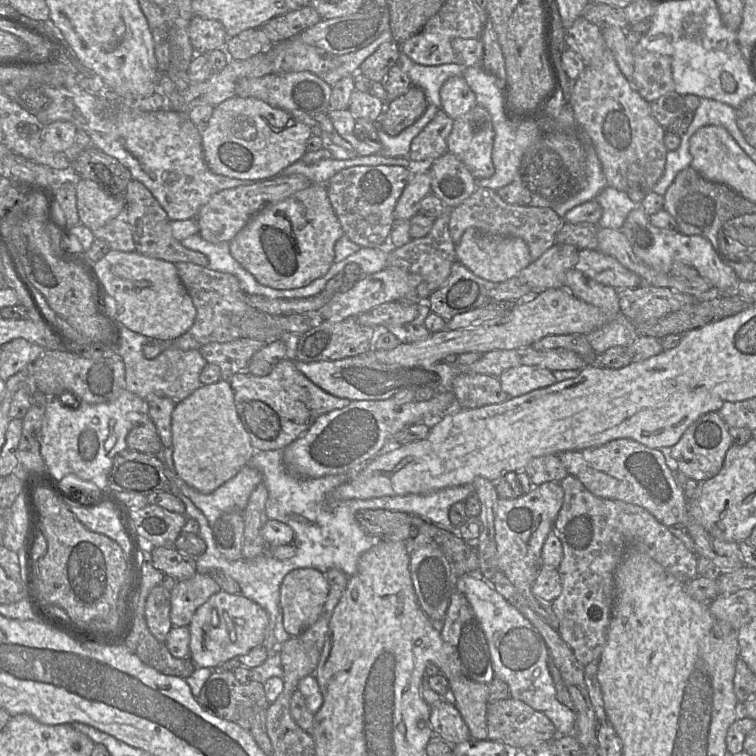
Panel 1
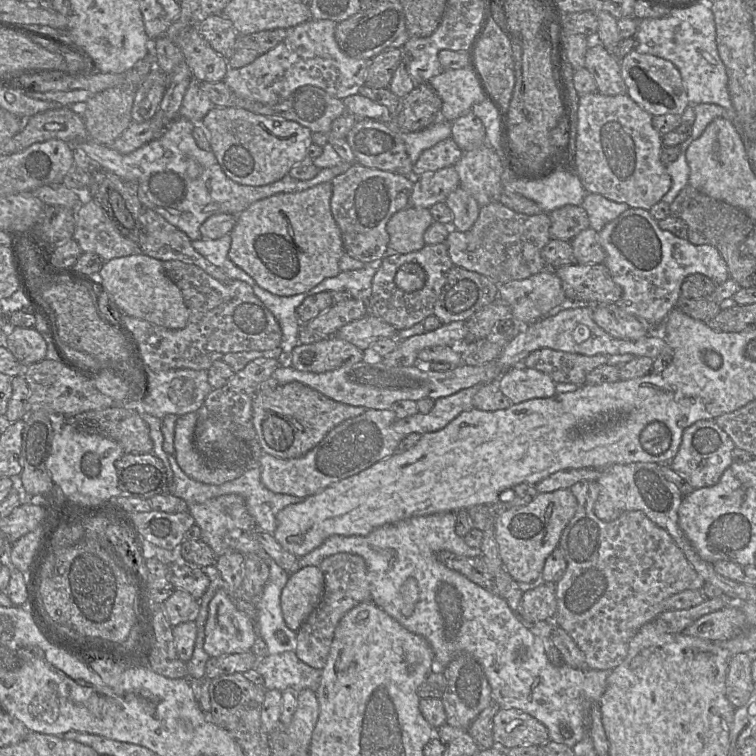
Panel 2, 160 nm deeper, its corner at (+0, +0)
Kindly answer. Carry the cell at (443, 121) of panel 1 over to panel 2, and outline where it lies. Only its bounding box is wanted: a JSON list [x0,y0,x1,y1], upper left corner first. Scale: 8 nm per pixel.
[413,138,463,176]

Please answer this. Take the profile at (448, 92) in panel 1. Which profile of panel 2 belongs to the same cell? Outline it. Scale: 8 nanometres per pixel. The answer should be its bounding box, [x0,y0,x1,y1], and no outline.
[451,111,487,151]

